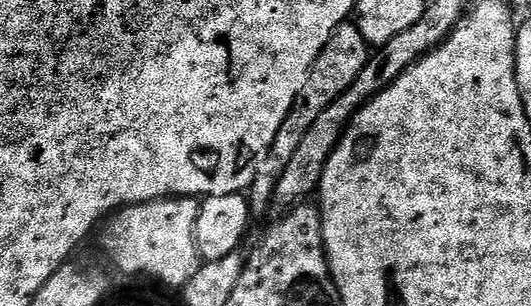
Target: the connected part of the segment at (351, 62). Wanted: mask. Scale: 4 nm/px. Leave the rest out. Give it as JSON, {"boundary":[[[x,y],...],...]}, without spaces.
{"boundary":[[[346,20],[334,32],[331,40],[327,40],[323,52],[319,52],[311,72],[307,76],[307,84],[303,88],[300,98],[297,99],[296,106],[293,107],[293,113],[287,120],[283,120],[281,131],[273,142],[273,149],[265,157],[263,172],[255,176],[251,187],[251,206],[254,211],[265,210],[271,206],[273,189],[277,187],[277,181],[281,179],[281,173],[291,156],[295,143],[301,139],[302,134],[307,132],[307,128],[311,128],[311,124],[315,124],[315,116],[319,116],[319,112],[326,110],[340,94],[351,88],[351,84],[355,84],[359,72],[363,72],[370,57],[371,47],[363,40],[359,28],[354,26],[352,21]]]}

